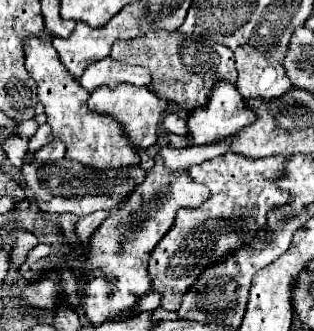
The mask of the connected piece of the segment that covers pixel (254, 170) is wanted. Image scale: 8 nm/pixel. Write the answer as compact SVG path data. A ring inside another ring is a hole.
M225 153L189 169L191 179L209 187L211 197L203 207L179 211L171 231L157 243L149 259L149 275L153 289L163 295L161 307L177 311L183 295L193 287L203 267L221 263L237 249L249 245L259 231L267 229L267 211L291 203L291 195L277 187L279 175L285 175L287 157L249 159L239 153ZM191 267L197 267L197 275Z

